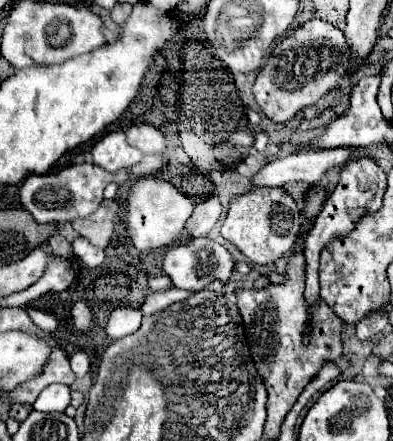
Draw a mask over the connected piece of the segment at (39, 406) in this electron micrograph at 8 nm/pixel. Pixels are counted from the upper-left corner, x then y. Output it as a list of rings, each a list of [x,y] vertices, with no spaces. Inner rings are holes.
[[[52,384],[40,392],[36,402],[32,404],[38,412],[64,412],[70,404],[70,388],[64,384]]]

